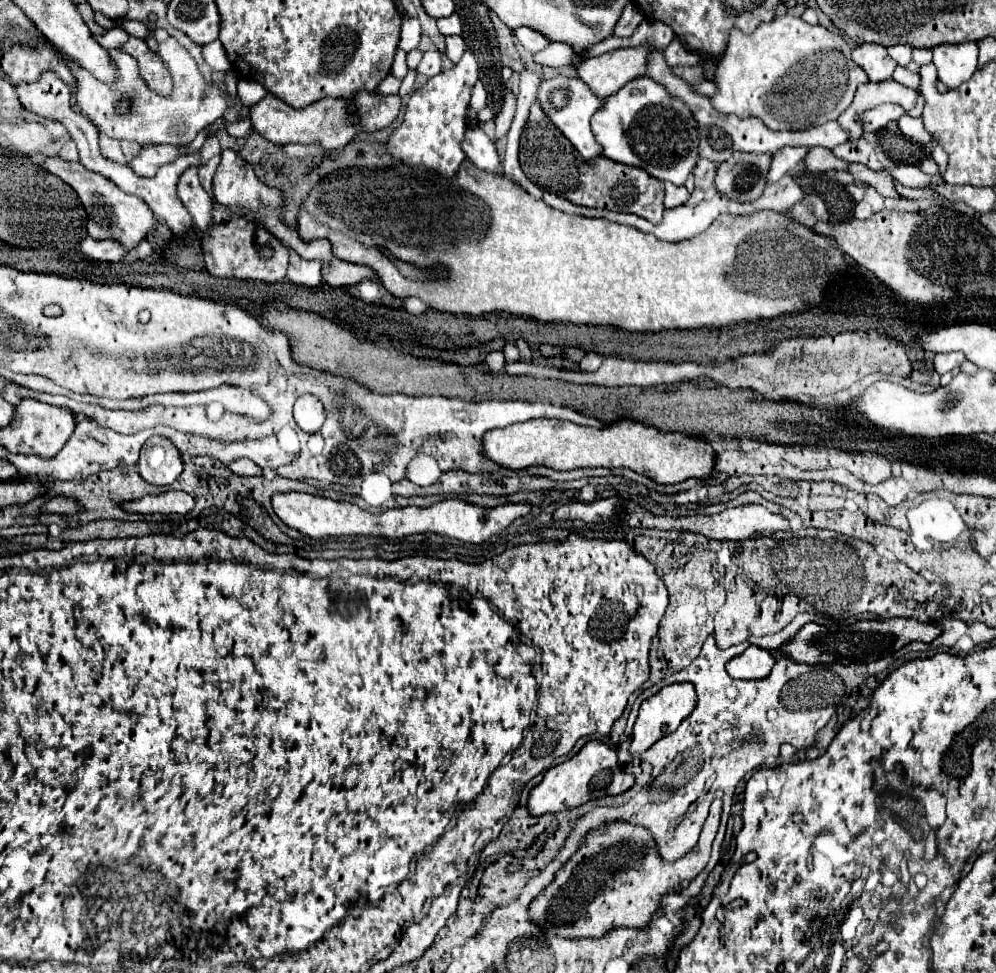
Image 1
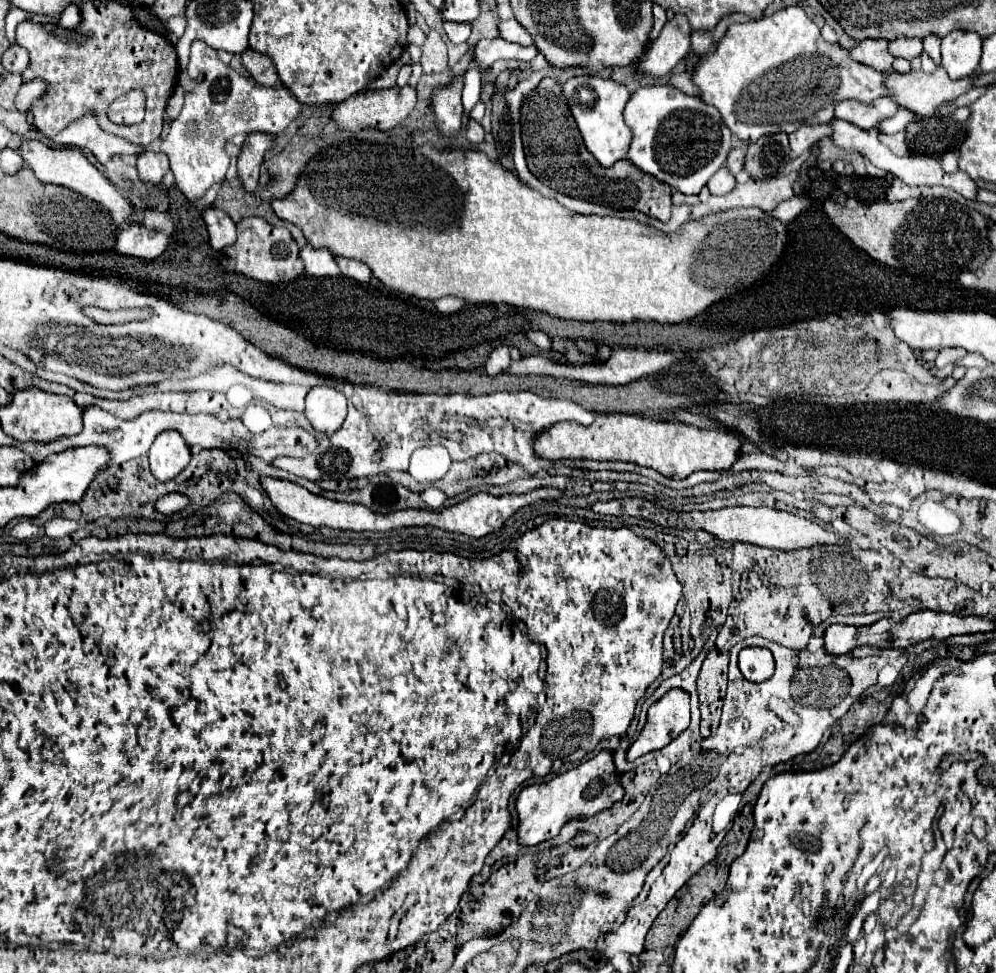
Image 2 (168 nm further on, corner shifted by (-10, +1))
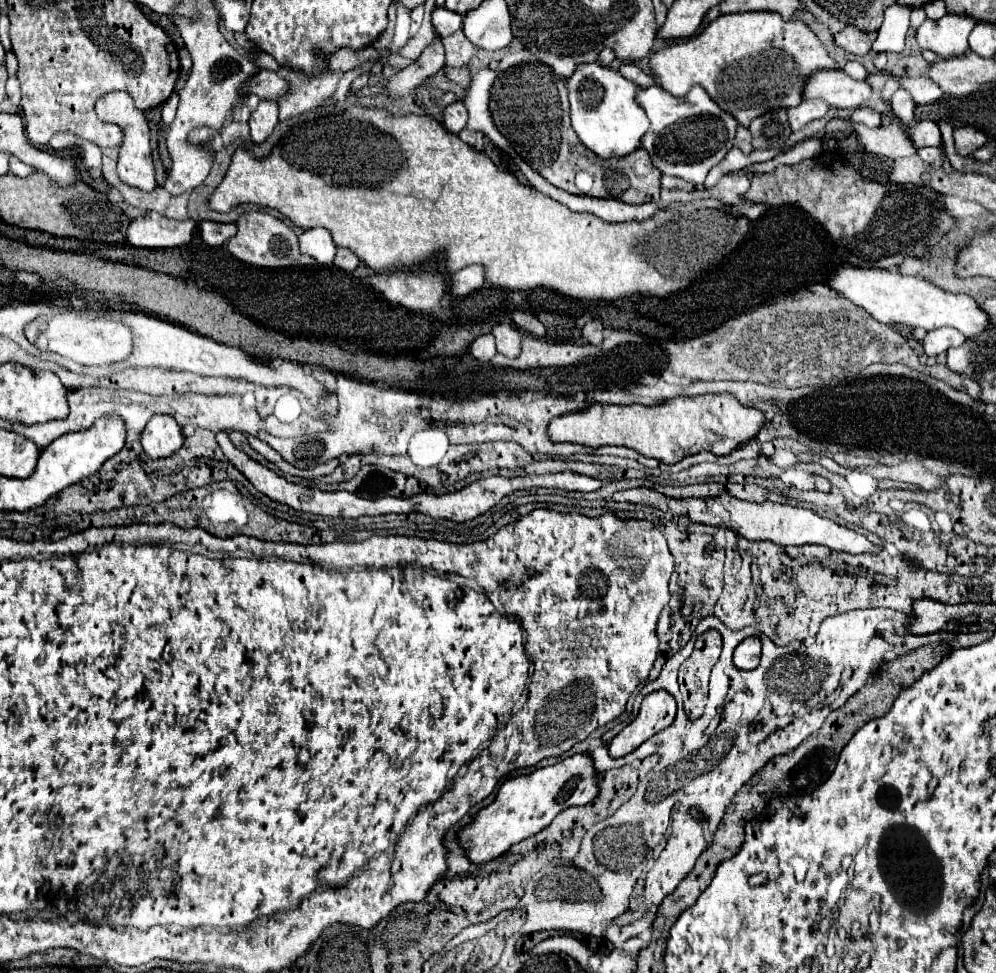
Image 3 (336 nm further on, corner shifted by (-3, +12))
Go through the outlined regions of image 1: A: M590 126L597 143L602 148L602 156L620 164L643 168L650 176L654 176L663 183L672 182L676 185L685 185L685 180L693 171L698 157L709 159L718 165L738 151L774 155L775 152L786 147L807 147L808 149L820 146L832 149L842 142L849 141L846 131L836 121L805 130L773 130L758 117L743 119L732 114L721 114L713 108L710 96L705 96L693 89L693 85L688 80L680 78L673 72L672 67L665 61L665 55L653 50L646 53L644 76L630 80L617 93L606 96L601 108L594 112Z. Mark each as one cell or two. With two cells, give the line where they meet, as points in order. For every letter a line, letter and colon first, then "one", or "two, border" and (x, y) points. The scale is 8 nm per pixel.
A: two, border (644, 75), (659, 84), (670, 96), (678, 99), (692, 113), (699, 133), (698, 156)

